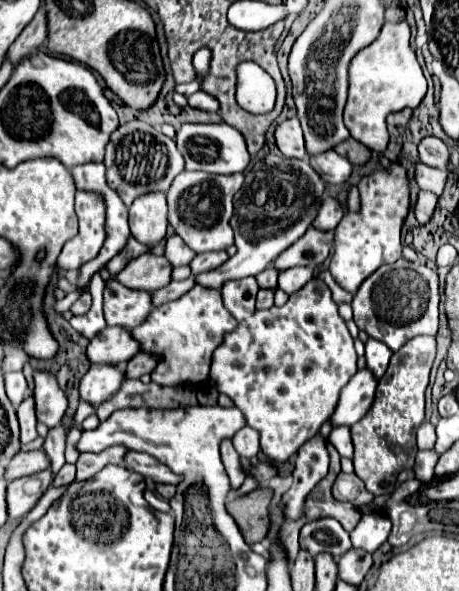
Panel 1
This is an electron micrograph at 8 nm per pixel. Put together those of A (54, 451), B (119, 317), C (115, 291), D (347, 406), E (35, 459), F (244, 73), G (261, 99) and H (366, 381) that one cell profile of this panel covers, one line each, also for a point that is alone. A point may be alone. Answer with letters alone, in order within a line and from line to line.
A
B C
D H
E
F G

